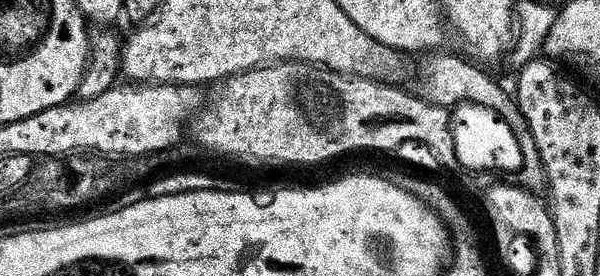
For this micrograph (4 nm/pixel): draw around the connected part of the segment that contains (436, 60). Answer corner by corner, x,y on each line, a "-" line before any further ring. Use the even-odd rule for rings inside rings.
432,51
419,58
420,66
416,69
416,74
412,77
411,92
416,94
418,99
429,101
431,105
440,105
449,111
458,105
477,105
494,110
499,117
510,127
514,133
514,139
518,139
518,145
522,149
522,159
524,168
522,170
523,184
529,190
539,190
545,180
544,164
538,155
538,143
534,143
534,131
530,131
530,123
526,123
526,115
522,115
520,105
516,102
515,96
508,93
491,77
488,73
483,73
479,64
471,60
463,61
460,57
455,57
452,53
445,51
-
472,64
472,65
471,65
-
480,68
480,69
479,69

